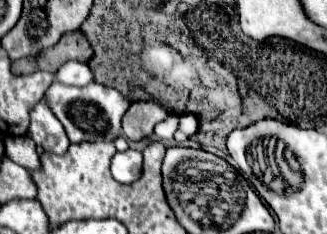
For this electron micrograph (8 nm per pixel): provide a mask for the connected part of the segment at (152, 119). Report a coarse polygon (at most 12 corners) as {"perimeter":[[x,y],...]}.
{"perimeter":[[139,101],[123,117],[123,133],[141,141],[165,119],[155,101]]}

